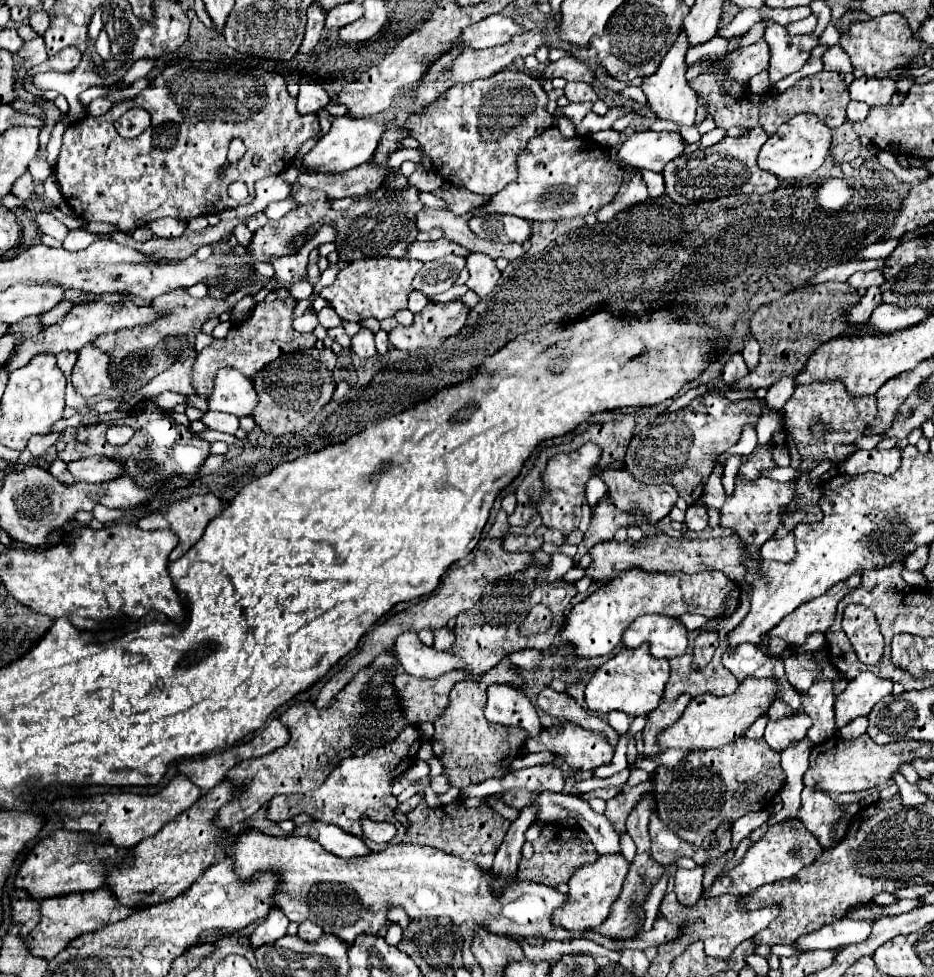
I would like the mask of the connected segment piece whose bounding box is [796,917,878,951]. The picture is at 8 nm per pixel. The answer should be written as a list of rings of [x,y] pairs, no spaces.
[[[838,919],[818,931],[812,931],[810,935],[802,935],[796,943],[802,947],[802,951],[810,949],[832,949],[832,947],[844,947],[850,943],[862,943],[868,939],[872,925],[878,919]]]

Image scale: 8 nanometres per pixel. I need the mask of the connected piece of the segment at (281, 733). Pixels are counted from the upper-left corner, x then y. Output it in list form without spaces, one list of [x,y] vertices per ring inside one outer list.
[[[272,719],[268,723],[268,727],[264,727],[262,733],[258,733],[258,737],[254,737],[250,743],[242,743],[236,747],[236,755],[240,759],[234,759],[234,763],[250,759],[250,757],[260,757],[264,753],[270,753],[270,751],[282,747],[290,739],[288,733],[290,731],[286,729],[286,725],[280,723],[280,719]]]

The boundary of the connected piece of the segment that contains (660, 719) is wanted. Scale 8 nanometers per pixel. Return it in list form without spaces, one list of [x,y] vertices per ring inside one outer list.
[[[682,695],[682,697],[678,697],[672,703],[662,701],[652,713],[648,713],[648,721],[646,721],[646,727],[642,731],[644,757],[650,757],[650,759],[658,757],[658,751],[660,751],[660,747],[658,747],[658,735],[664,729],[668,729],[670,725],[674,725],[682,717],[682,713],[684,713],[684,709],[686,709],[688,703],[690,703],[690,697]]]

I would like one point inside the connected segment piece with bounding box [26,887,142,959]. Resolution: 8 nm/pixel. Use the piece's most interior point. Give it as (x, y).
(65, 917)

